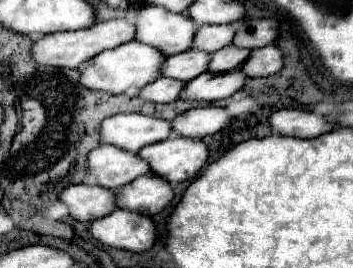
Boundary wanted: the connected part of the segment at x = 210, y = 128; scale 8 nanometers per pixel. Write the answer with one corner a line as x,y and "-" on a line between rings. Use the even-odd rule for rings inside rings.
199,107
177,115
171,121
171,129
173,135
201,139
205,135
213,135
219,129
223,129
229,123
229,119
231,115
221,107

